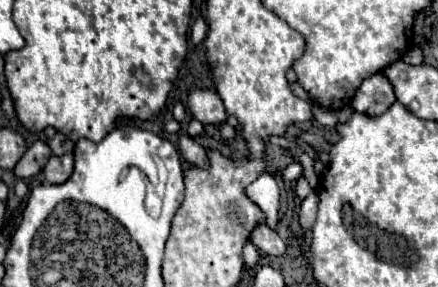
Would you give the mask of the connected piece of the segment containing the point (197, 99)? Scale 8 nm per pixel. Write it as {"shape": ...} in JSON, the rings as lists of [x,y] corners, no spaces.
{"shape":[[[194,88],[188,94],[188,108],[190,108],[192,116],[198,118],[202,124],[218,126],[228,116],[220,96],[208,88]]]}

